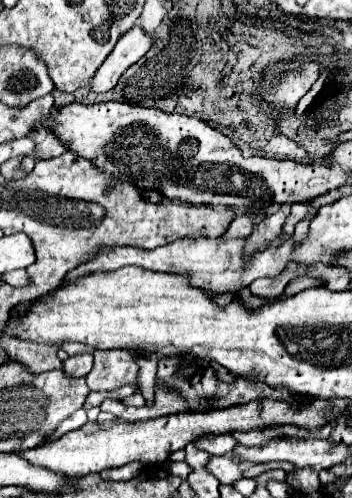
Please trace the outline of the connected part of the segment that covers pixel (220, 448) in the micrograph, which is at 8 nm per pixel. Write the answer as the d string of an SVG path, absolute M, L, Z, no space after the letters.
M202 437L196 441L196 447L210 453L210 455L230 455L238 441L234 437Z

